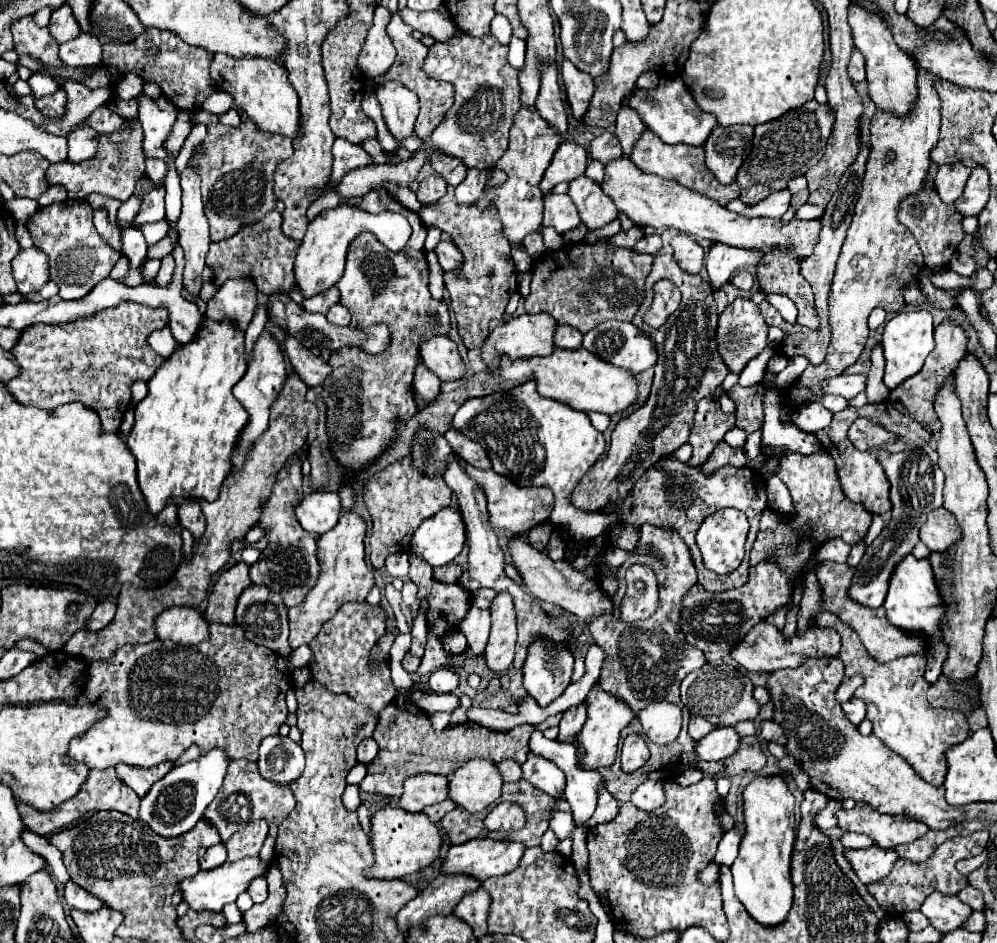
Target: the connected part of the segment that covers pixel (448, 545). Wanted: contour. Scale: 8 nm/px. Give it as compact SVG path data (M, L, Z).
M443 508L427 518L413 534L409 552L423 558L429 566L445 566L455 560L465 544L465 526L459 510Z

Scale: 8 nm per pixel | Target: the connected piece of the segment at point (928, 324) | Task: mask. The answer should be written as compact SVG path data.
M909 310L893 316L883 330L881 336L883 356L885 356L885 386L895 388L905 378L917 374L927 358L927 354L933 350L933 318L927 310Z

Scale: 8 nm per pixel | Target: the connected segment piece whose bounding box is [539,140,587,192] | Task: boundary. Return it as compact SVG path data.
M563 140L559 144L559 148L553 154L553 160L549 164L549 168L543 174L541 180L541 190L549 192L551 188L555 188L559 182L571 182L575 180L579 174L583 174L587 168L587 152L585 148L581 148L575 142Z

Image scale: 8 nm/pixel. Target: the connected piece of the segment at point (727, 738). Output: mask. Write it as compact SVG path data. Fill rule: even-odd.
M715 728L711 734L695 744L695 756L699 760L721 760L731 756L739 746L739 734L735 728Z

